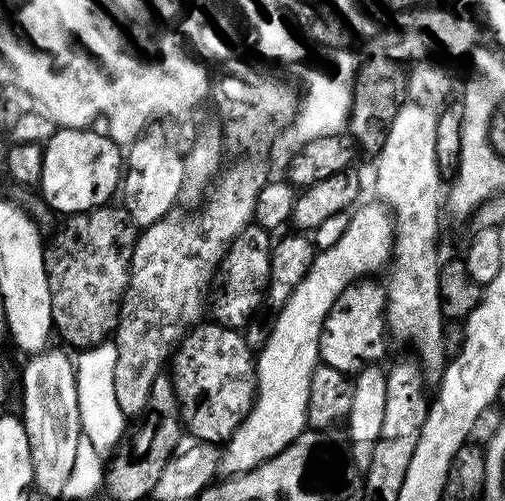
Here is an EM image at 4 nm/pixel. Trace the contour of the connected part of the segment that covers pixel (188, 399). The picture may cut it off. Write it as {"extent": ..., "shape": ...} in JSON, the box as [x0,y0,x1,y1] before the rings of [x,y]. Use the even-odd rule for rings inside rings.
{"extent":[170,322,256,446],"shape":[[[215,322],[207,323],[197,323],[175,345],[170,375],[176,400],[180,403],[183,431],[220,446],[238,430],[256,401],[256,361],[254,349],[245,340],[243,331],[224,328]]]}

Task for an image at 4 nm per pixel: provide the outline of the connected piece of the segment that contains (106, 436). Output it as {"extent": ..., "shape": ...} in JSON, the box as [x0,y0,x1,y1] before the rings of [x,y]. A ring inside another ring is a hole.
{"extent":[75,342,128,458],"shape":[[[105,342],[98,347],[83,349],[77,355],[75,363],[81,431],[89,437],[94,449],[103,458],[109,457],[113,453],[128,428],[127,417],[118,407],[114,392],[116,356],[115,343]]]}

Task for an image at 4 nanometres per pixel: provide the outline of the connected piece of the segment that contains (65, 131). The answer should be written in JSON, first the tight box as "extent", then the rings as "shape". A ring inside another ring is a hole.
{"extent":[38,128,122,214],"shape":[[[60,128],[59,130],[53,131],[52,137],[43,145],[44,150],[44,161],[42,162],[42,178],[40,179],[40,187],[38,189],[39,195],[44,195],[44,200],[53,208],[56,212],[64,212],[63,214],[71,214],[74,212],[88,212],[92,208],[99,208],[101,206],[107,205],[108,200],[112,195],[114,197],[117,195],[118,189],[121,187],[122,183],[122,148],[121,145],[116,144],[110,139],[106,134],[101,134],[100,136],[96,130],[81,130],[79,128]]]}

